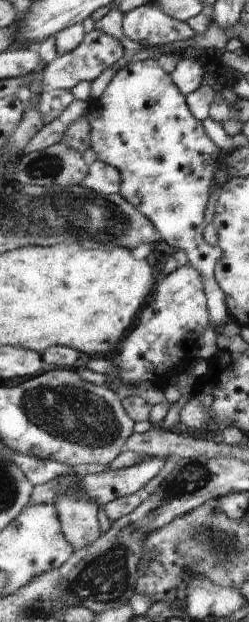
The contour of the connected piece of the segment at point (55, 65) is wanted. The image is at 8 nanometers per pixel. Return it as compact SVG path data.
M93 30L85 41L73 51L67 55L61 55L57 57L46 67L43 71L42 85L44 91L55 89L75 89L82 81L89 81L93 83L95 79L99 79L103 75L103 71L117 63L121 57L125 55L125 48L121 44L121 41L112 36L106 35L103 31Z

